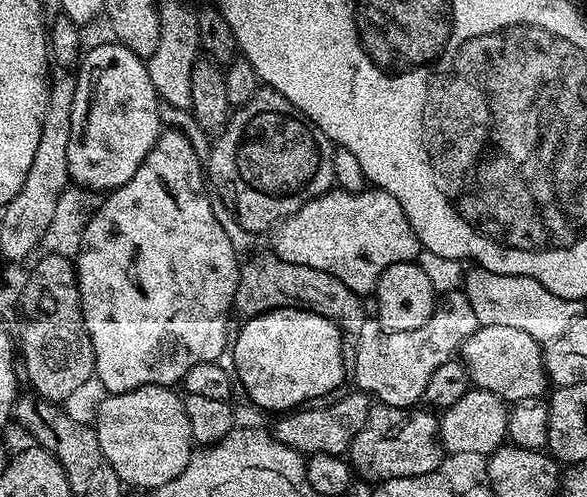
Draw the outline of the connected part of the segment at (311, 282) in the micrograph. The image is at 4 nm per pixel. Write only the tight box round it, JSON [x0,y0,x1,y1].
[233,250,368,338]

